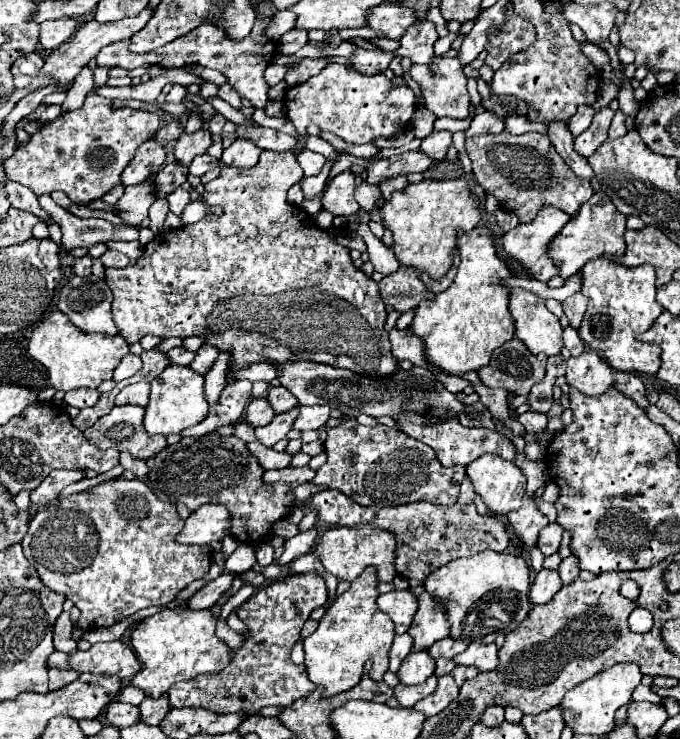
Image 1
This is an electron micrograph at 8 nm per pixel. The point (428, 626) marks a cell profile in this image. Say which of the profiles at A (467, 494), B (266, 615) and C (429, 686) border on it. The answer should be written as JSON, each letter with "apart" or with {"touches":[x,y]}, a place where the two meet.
{"A":"apart","B":"apart","C":"apart"}

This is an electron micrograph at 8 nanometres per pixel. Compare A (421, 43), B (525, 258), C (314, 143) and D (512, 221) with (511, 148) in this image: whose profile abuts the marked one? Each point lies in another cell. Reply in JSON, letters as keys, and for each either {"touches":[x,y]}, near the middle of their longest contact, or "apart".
{"A":"apart","B":{"touches":[542,209]},"C":"apart","D":{"touches":[511,212]}}

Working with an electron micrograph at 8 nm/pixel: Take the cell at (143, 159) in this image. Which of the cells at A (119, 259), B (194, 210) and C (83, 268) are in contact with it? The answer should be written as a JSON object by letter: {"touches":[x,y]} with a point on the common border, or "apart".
{"A":"apart","B":"apart","C":"apart"}

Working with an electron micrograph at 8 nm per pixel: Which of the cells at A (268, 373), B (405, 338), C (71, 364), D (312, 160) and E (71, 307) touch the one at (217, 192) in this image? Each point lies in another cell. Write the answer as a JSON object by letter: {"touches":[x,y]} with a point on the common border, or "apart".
{"A":{"touches":[253,364]},"B":{"touches":[391,347]},"C":{"touches":[124,338]},"D":{"touches":[299,165]},"E":{"touches":[111,305]}}

